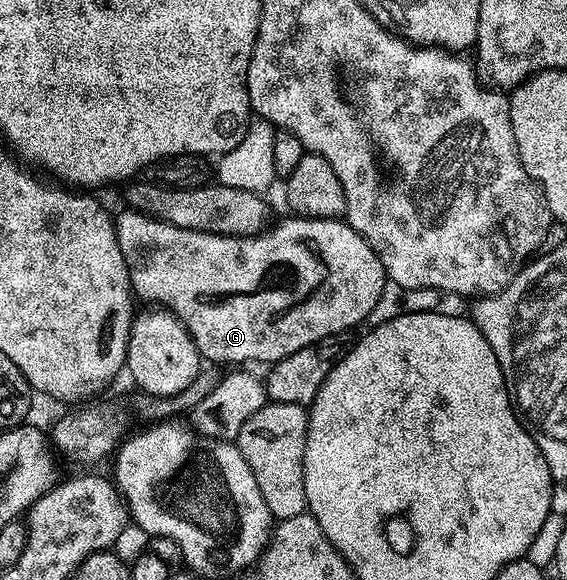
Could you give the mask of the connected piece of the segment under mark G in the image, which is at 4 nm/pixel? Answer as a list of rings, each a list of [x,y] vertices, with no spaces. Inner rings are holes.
[[[130,210],[116,215],[114,222],[117,242],[131,279],[132,293],[147,292],[152,305],[172,312],[194,337],[204,361],[231,364],[227,366],[270,366],[297,350],[335,338],[338,332],[346,328],[355,328],[359,323],[362,325],[377,298],[381,298],[381,290],[389,282],[379,255],[371,249],[364,236],[351,229],[350,224],[342,219],[290,219],[281,221],[276,228],[268,227],[258,234],[241,236],[218,236],[185,230]],[[304,238],[311,239],[311,252],[303,248],[301,241]],[[323,244],[331,248],[327,256],[323,256]],[[294,308],[299,312],[308,308],[319,316],[311,316],[308,320],[303,316],[283,316]]]

